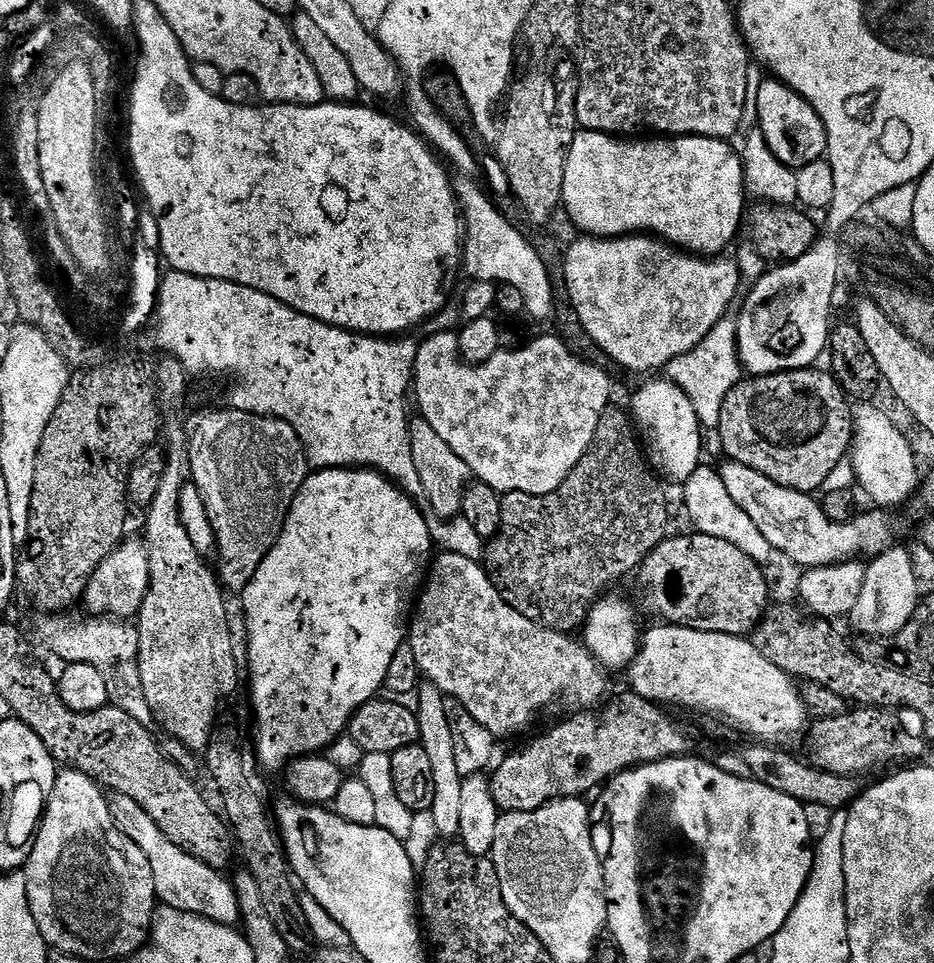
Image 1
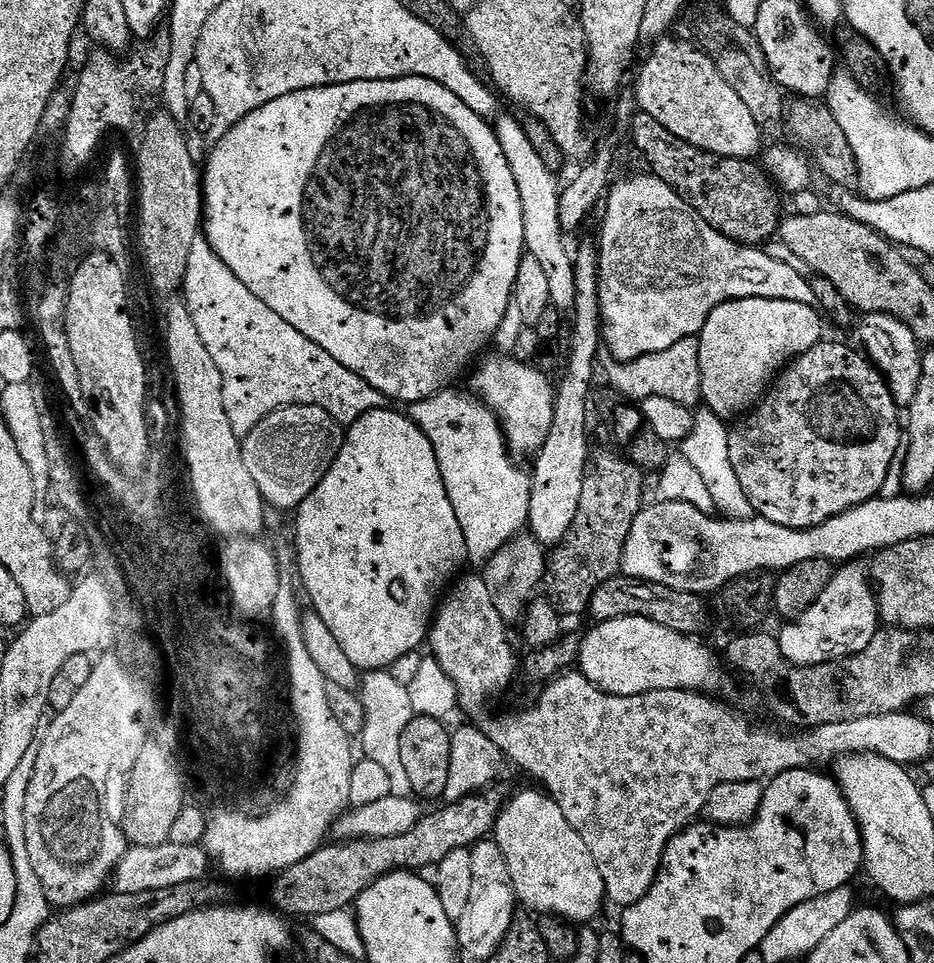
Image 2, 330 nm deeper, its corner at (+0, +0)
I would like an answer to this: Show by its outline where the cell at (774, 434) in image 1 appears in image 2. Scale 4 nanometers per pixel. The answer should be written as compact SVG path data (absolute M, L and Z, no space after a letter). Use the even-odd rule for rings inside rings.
M821 342L814 345L810 350L806 350L806 354L797 356L783 372L779 373L759 403L747 415L737 419L731 425L728 433L730 466L734 466L734 474L738 474L738 482L742 482L742 490L746 490L746 498L750 498L750 506L754 506L756 515L770 522L778 522L778 526L813 528L862 502L874 500L880 495L883 483L886 482L887 472L891 470L894 456L897 453L902 433L902 412L892 399L885 379L876 370L871 360L868 356L857 352L852 348L847 348L844 344Z

